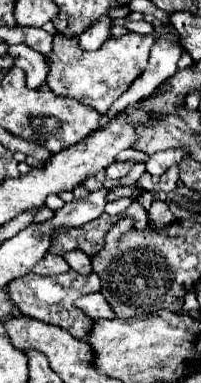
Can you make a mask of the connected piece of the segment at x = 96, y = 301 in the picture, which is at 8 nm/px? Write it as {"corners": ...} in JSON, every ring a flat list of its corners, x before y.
{"corners":[[90,293,78,299,78,307,82,311,86,311,86,315,90,315,92,319,112,319,114,309,110,307,110,303,104,299,102,293]]}

